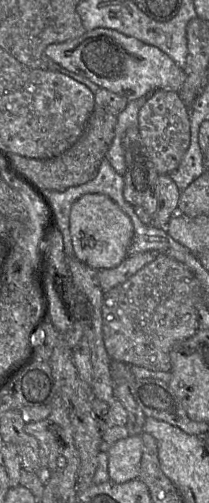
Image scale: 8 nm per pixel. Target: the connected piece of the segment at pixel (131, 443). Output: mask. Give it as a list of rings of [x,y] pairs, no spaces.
[[[140,436],[117,441],[107,452],[110,481],[122,484],[139,479],[143,443]]]

